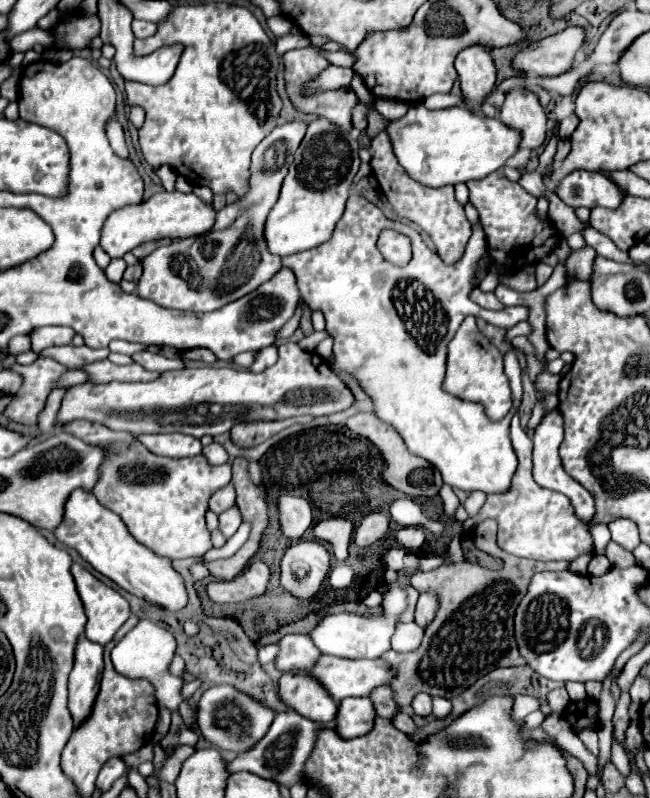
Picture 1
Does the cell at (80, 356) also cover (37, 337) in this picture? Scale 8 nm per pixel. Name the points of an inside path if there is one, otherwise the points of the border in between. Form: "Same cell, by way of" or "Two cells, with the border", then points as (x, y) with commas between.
Two cells, with the border (39, 352), (42, 352), (44, 349), (47, 349), (48, 347), (71, 344)

